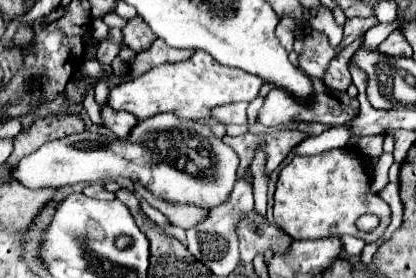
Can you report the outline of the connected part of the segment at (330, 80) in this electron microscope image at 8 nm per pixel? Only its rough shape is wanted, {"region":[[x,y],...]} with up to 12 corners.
{"region":[[362,38],[346,46],[322,78],[328,88],[344,92],[350,86],[348,60]]}

